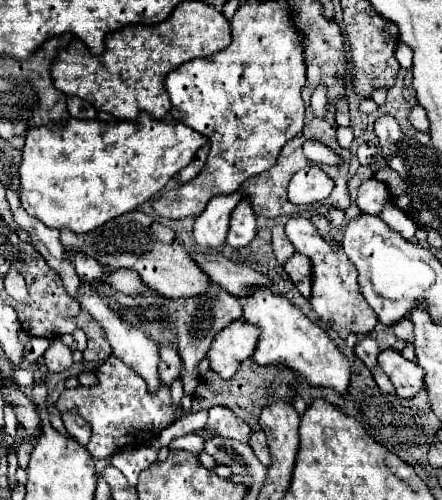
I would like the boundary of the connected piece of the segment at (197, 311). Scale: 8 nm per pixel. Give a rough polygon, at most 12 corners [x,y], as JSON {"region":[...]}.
{"region":[[222,287],[168,301],[178,333],[184,393],[194,395],[214,335],[242,317],[240,299]]}

